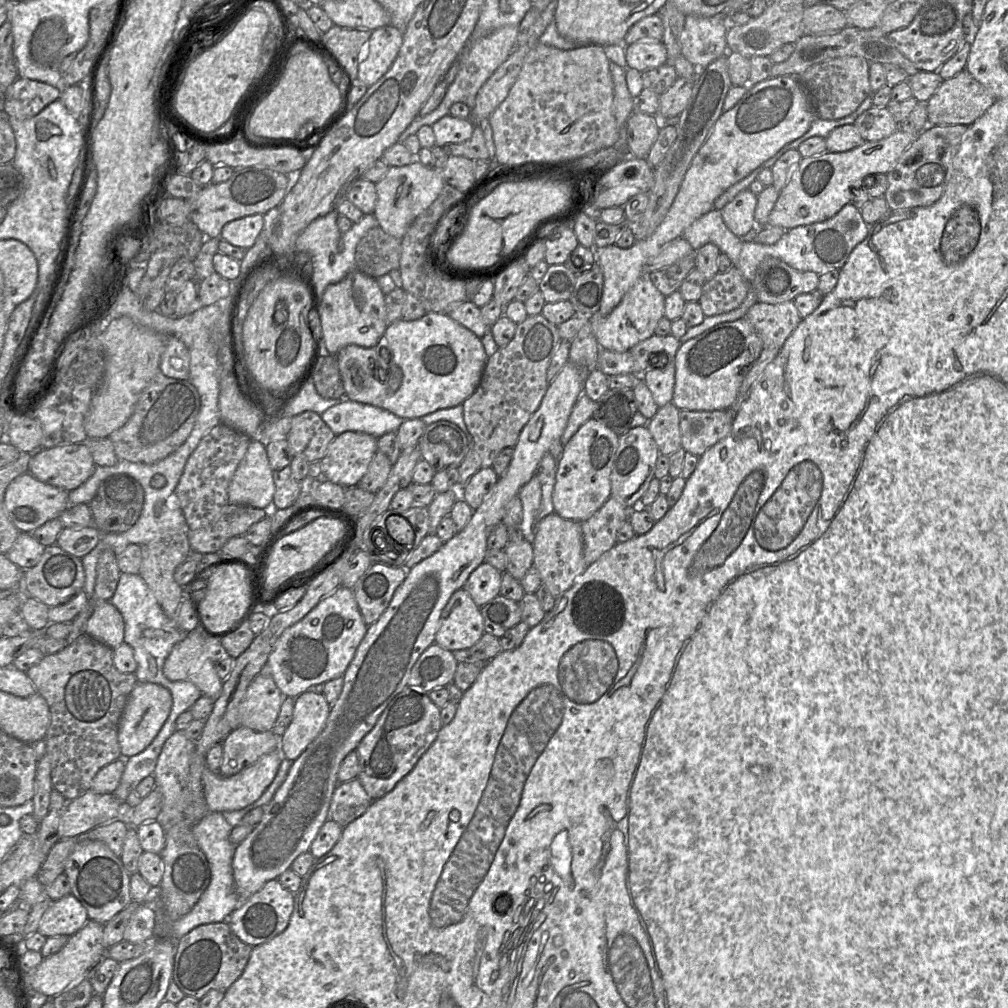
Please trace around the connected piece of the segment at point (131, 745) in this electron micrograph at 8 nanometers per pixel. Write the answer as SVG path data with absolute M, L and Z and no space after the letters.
M138 682L131 692L118 726L118 742L124 759L144 751L167 721L173 706L171 692L156 683Z

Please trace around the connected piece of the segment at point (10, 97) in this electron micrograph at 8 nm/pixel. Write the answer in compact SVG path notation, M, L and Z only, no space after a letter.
M18 78L6 88L2 109L9 117L25 120L37 115L60 96L61 91L54 86Z

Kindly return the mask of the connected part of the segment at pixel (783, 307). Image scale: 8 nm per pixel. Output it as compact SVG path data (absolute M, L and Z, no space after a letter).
M793 301L779 304L757 302L744 318L761 338L764 349L780 349L802 320Z

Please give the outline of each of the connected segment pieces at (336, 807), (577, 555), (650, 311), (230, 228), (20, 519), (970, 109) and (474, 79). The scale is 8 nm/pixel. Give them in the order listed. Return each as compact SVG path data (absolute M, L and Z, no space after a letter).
M358 779L338 783L331 799L328 818L345 827L363 815L372 801Z
M555 512L551 513L540 521L531 545L533 548L532 566L537 569L542 584L555 598L569 589L574 579L586 569L580 522L565 519Z
M643 275L625 293L620 303L607 316L599 315L598 312L591 317L574 315L567 321L557 325L561 339L571 342L580 329L590 322L592 332L601 349L613 352L626 352L639 342L654 335L654 330L659 320L664 316L665 297L649 279L649 275Z
M262 214L248 215L228 222L222 228L220 238L245 250L252 247L264 225Z
M25 473L6 488L4 505L15 527L20 532L31 533L63 513L69 506L68 492Z
M965 69L943 80L926 102L930 125L969 126L995 101L991 92Z
M505 26L483 37L471 39L457 59L458 71L456 77L446 89L445 96L439 106L426 116L417 115L400 134L397 142L403 143L410 135L416 134L419 128L424 125L432 126L437 120L449 114L449 108L454 103L465 103L472 110L478 91L513 51L518 35L518 26Z

